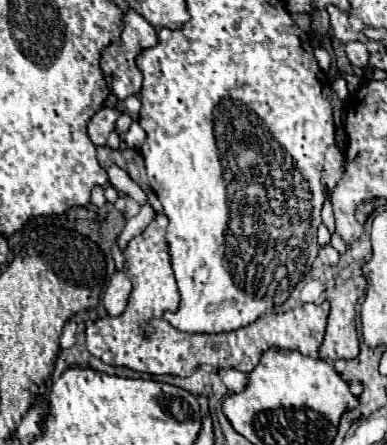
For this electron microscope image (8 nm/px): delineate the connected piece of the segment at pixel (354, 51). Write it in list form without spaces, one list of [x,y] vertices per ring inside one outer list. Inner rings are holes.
[[[347,42],[345,52],[347,52],[347,58],[351,60],[351,64],[355,64],[359,68],[367,66],[369,52],[367,52],[367,46],[363,42]]]

